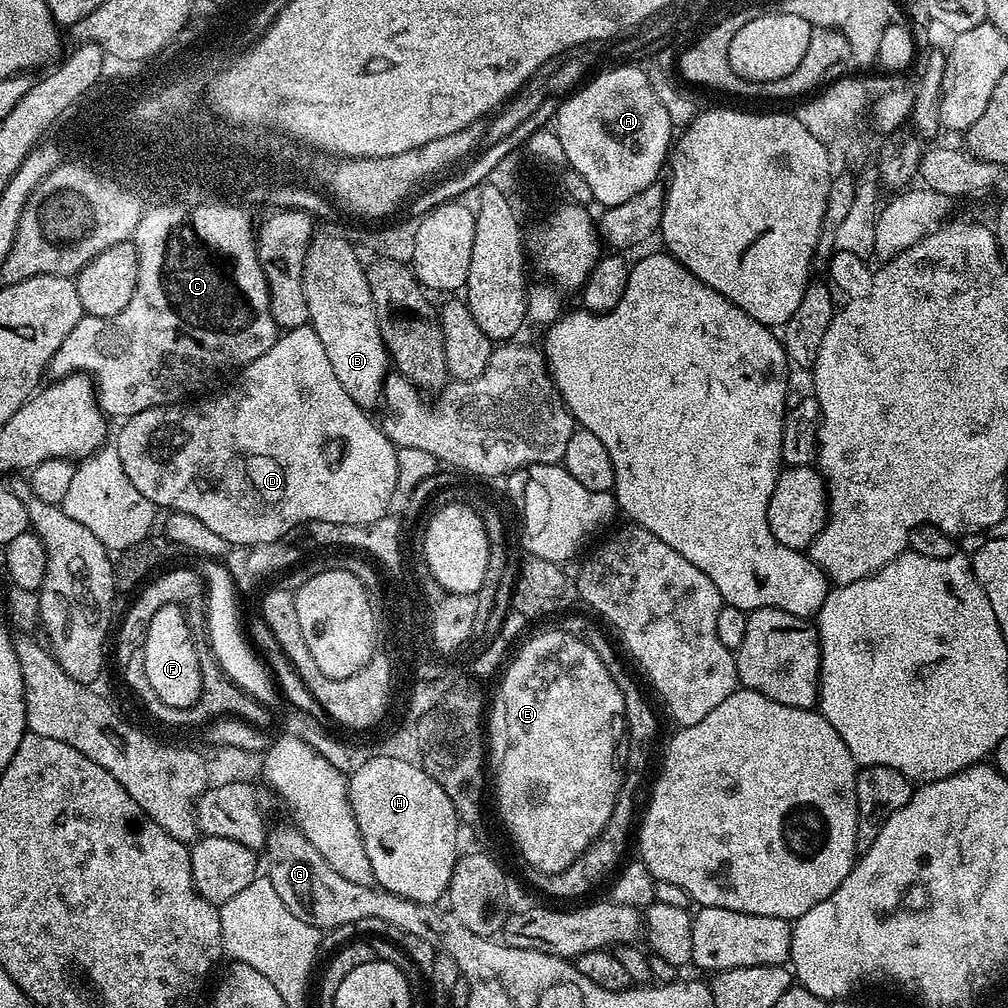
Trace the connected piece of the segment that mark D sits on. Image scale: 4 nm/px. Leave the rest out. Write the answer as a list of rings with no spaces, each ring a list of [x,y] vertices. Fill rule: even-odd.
[[[307,323],[297,328],[287,329],[283,334],[277,335],[274,346],[262,354],[262,358],[254,358],[245,368],[239,369],[236,381],[225,392],[212,396],[209,400],[200,400],[197,404],[192,402],[177,402],[166,404],[162,408],[142,410],[142,414],[134,414],[123,421],[120,433],[116,436],[114,447],[118,458],[122,458],[122,466],[126,470],[126,478],[150,498],[150,502],[157,509],[168,512],[181,512],[198,518],[198,522],[206,522],[218,538],[228,541],[229,545],[243,545],[256,543],[274,543],[283,541],[290,530],[294,530],[307,520],[318,522],[334,522],[335,524],[372,524],[382,518],[388,511],[388,503],[392,496],[397,495],[396,479],[398,478],[398,458],[396,445],[388,441],[383,427],[371,420],[365,409],[359,408],[342,390],[342,382],[334,375],[330,367],[330,358],[326,358],[326,349],[322,347],[322,338]]]

